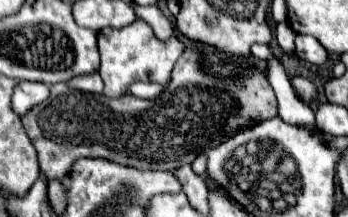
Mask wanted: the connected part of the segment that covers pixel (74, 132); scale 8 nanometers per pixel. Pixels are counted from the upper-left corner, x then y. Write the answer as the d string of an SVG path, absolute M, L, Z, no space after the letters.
M192 47L182 53L166 91L156 99L148 101L134 95L110 99L58 83L50 99L28 113L22 123L38 151L42 173L48 179L62 181L74 161L82 157L108 159L134 169L174 171L190 165L210 147L210 141L220 141L276 115L278 105L266 75L248 67L236 77L214 77L202 67L202 51Z

